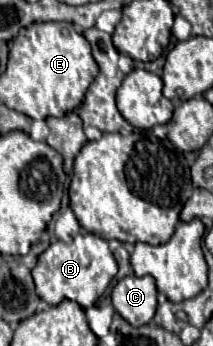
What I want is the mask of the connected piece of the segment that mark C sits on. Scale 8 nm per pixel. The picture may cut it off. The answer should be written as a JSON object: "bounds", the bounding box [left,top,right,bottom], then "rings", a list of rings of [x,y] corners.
{"bounds":[112,275,156,327],"rings":[[[130,275],[112,289],[112,305],[132,327],[142,327],[156,313],[156,295],[156,283],[150,275]]]}

